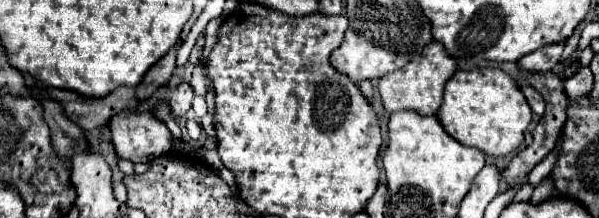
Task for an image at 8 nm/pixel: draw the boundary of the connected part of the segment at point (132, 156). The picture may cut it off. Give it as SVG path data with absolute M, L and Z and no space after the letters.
M122 111L110 119L114 151L120 159L132 163L150 163L172 147L172 135L166 125L154 121L150 111Z

